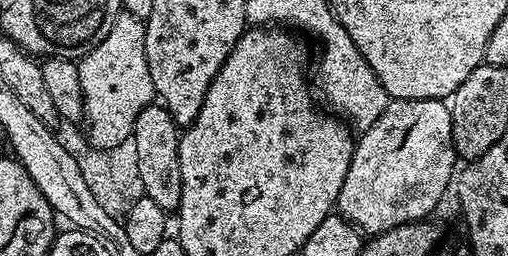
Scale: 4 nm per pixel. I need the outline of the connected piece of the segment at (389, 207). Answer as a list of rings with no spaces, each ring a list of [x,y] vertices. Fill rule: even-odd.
[[[389,99],[382,118],[359,133],[355,141],[350,170],[346,170],[346,182],[342,182],[336,208],[349,225],[356,227],[357,224],[372,238],[403,224],[427,221],[431,217],[428,215],[439,206],[440,199],[450,192],[456,164],[458,168],[458,157],[452,147],[452,109],[445,101]]]

